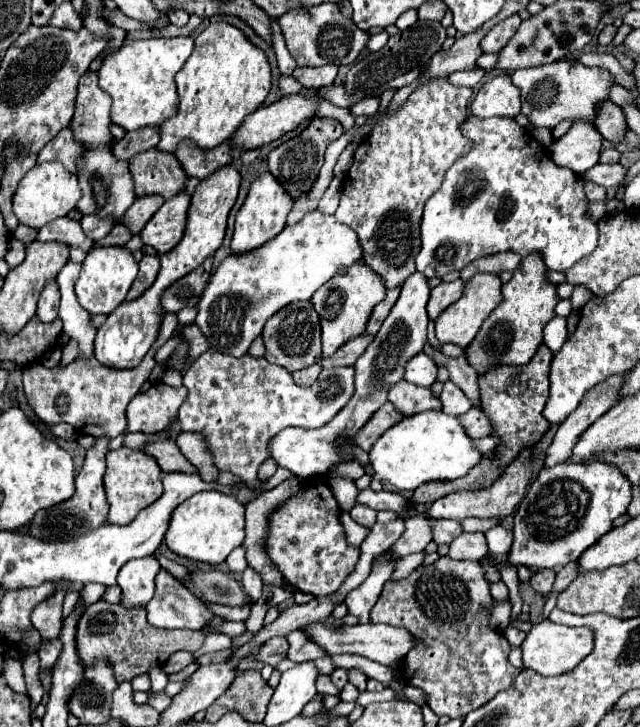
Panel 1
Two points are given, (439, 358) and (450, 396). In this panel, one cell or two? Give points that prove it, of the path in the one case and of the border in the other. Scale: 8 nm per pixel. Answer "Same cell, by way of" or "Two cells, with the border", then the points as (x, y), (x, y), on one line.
Two cells, with the border (450, 380), (457, 387), (461, 388), (461, 391), (470, 399), (470, 402), (474, 403), (474, 406)

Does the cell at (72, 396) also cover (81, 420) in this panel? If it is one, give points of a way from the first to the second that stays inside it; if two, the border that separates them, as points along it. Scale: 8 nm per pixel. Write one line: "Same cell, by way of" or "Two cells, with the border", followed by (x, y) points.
Same cell, by way of (79, 408)

